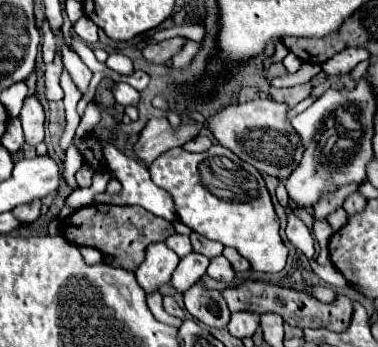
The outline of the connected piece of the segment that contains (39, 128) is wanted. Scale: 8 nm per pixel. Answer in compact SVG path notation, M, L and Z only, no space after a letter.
M33 93L31 97L27 97L23 101L23 107L21 107L21 113L19 113L19 121L23 123L25 139L27 139L29 145L37 145L39 141L43 141L45 109L43 109L43 103L41 103L37 93Z

